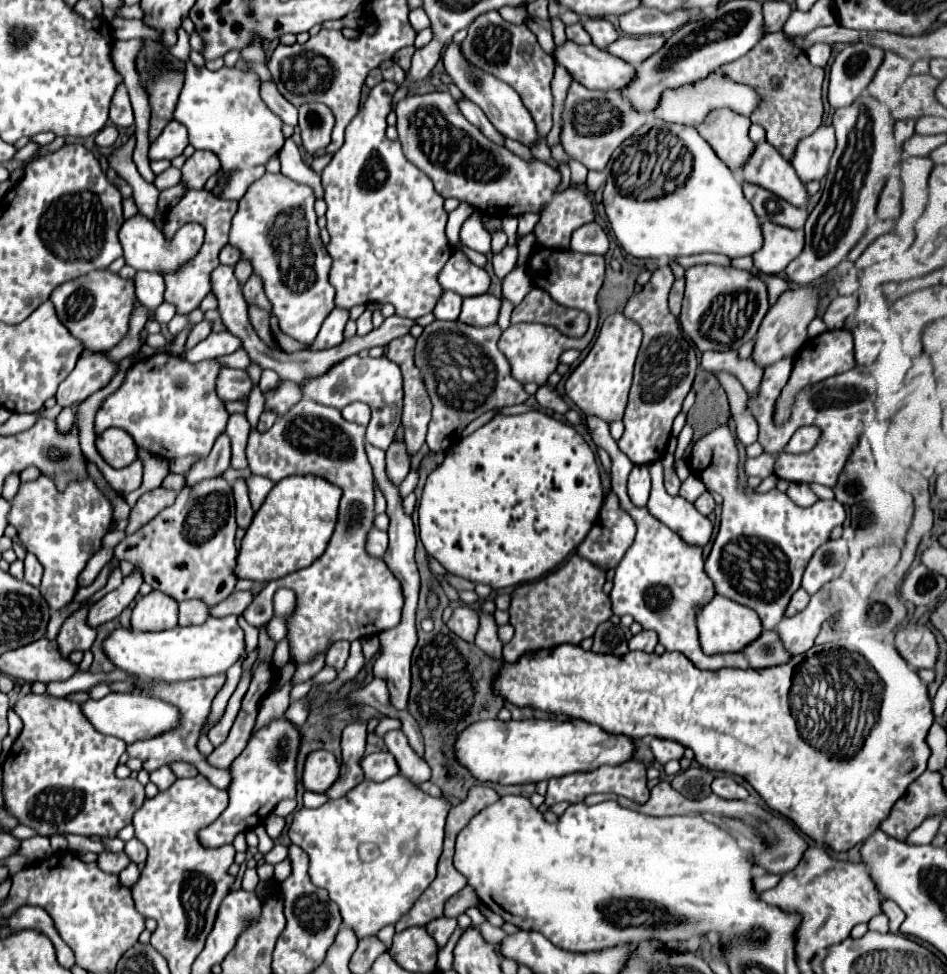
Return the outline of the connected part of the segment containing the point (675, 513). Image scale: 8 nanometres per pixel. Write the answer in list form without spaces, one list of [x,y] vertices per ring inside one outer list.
[[[660,461],[648,465],[650,471],[650,497],[646,509],[660,523],[678,533],[684,541],[704,547],[712,537],[712,523],[707,516],[696,513],[696,507],[682,497],[672,497],[662,485],[662,465]]]

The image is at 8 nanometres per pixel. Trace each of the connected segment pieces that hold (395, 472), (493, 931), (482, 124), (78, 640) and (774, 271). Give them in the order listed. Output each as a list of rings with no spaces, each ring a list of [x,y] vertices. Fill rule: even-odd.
[[[404,441],[392,443],[392,447],[386,451],[386,475],[392,481],[392,485],[400,485],[404,477],[410,471],[410,457],[404,453]]]
[[[490,923],[480,925],[480,931],[484,933],[484,939],[488,939],[492,945],[496,945],[496,941],[500,941],[500,937],[506,935],[500,927],[494,927],[494,925],[490,925]]]
[[[458,101],[458,107],[462,111],[462,115],[474,123],[486,137],[490,137],[490,141],[496,141],[498,145],[504,145],[504,137],[496,131],[496,127],[492,127],[492,123],[488,121],[488,117],[480,111],[478,105],[474,105],[472,101]]]
[[[82,607],[80,611],[76,611],[60,627],[56,643],[64,659],[72,651],[88,651],[96,639],[96,629],[88,629],[88,625],[84,625],[84,613],[88,613],[88,607]]]
[[[772,221],[762,223],[762,247],[752,255],[754,269],[762,275],[778,275],[786,269],[786,265],[798,257],[800,249],[804,249],[804,231],[802,229],[784,229],[780,225],[772,225]]]

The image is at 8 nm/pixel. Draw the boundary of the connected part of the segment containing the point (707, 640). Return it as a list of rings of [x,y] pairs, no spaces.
[[[714,597],[696,617],[696,629],[700,647],[706,655],[720,655],[720,653],[738,653],[744,647],[748,647],[752,641],[760,637],[762,625],[756,613],[750,609],[744,609],[742,605],[736,605],[724,597]]]

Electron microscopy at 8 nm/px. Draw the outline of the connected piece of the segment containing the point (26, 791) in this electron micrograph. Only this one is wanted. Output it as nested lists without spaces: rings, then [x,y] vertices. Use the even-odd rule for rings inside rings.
[[[26,695],[16,703],[14,711],[22,719],[23,729],[4,763],[4,805],[12,815],[46,837],[62,831],[62,823],[64,833],[116,837],[144,801],[144,785],[114,775],[126,743],[96,733],[84,721],[80,705],[66,699]]]

